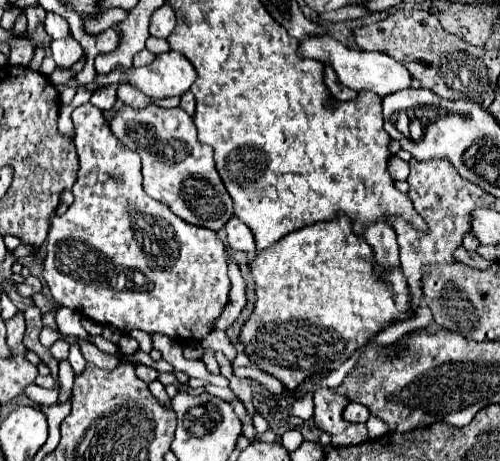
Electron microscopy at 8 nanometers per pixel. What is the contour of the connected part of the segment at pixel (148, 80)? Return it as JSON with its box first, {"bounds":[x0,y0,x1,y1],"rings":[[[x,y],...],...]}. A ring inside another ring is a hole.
{"bounds":[86,51,196,99],"rings":[[[168,51],[168,53],[162,53],[158,55],[150,65],[146,67],[140,67],[140,69],[130,69],[130,71],[112,71],[110,75],[96,75],[92,83],[86,85],[88,91],[96,91],[100,87],[106,87],[106,85],[112,85],[112,83],[120,83],[120,81],[130,81],[132,87],[140,89],[144,95],[148,95],[150,99],[166,99],[166,97],[180,97],[182,93],[186,93],[190,89],[190,85],[194,83],[196,79],[196,69],[190,61],[186,61],[184,55],[176,53],[176,51]]]}

